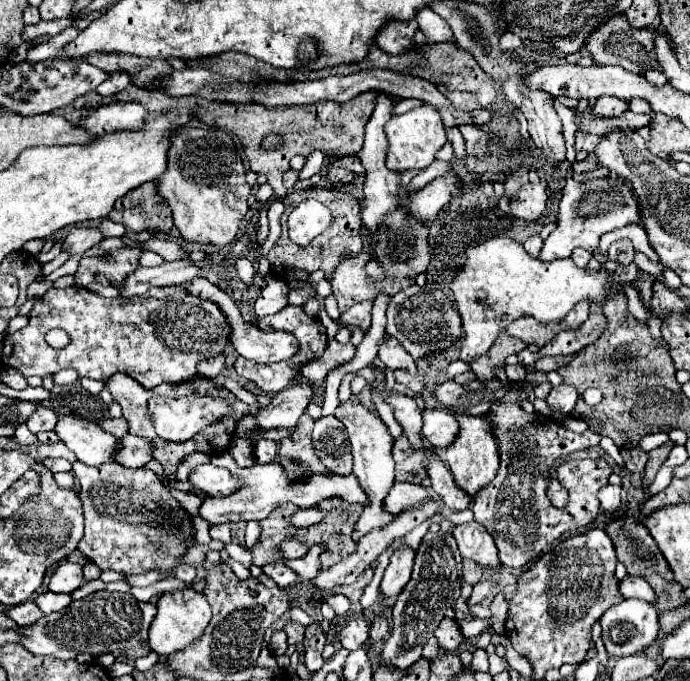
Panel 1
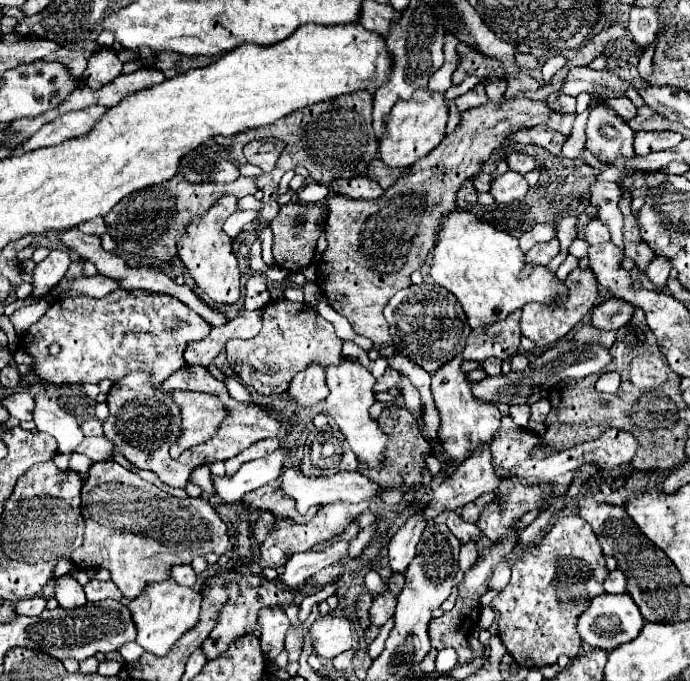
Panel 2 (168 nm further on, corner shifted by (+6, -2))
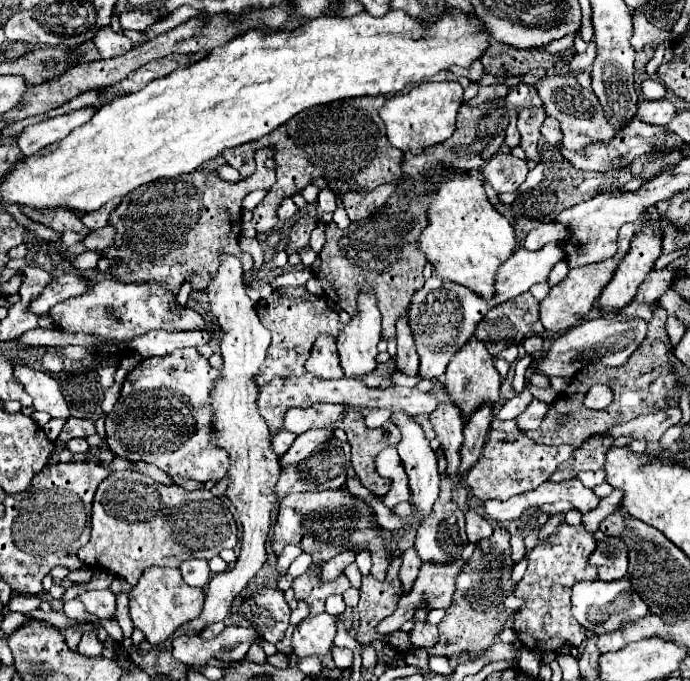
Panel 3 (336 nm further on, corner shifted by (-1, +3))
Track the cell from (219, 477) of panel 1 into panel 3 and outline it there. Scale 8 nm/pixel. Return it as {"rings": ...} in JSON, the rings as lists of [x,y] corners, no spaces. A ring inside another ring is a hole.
{"rings":[[[310,430],[310,432],[304,432],[300,434],[290,450],[286,454],[282,454],[278,460],[280,460],[280,466],[286,468],[286,466],[296,466],[298,462],[302,462],[304,458],[308,458],[318,446],[322,446],[324,442],[328,442],[332,438],[332,432],[330,430]]]}

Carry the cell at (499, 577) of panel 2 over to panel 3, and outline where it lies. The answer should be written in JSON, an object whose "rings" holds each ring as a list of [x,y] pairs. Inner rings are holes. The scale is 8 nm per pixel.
{"rings":[[[512,536],[512,562],[518,564],[522,558],[524,558],[524,540],[520,536]]]}

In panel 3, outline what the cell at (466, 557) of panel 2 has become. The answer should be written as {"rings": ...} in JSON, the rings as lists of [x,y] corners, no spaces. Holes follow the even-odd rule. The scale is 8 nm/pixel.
{"rings":[[[470,510],[466,514],[466,534],[468,534],[468,540],[476,546],[480,540],[492,536],[492,524],[476,510]]]}

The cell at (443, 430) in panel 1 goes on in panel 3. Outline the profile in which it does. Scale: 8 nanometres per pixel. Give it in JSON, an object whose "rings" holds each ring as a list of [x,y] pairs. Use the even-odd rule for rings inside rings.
{"rings":[[[406,314],[396,322],[396,330],[398,330],[398,354],[396,354],[396,366],[402,374],[410,376],[410,378],[420,378],[418,374],[418,354],[414,348],[414,340],[412,340],[412,332],[408,328],[408,320]]]}

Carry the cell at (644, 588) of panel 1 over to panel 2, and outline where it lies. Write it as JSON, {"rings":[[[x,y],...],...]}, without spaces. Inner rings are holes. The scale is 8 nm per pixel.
{"rings":[[[619,569],[611,571],[609,577],[605,579],[605,591],[607,593],[623,593],[625,585],[627,585],[627,579],[625,579],[625,575]]]}

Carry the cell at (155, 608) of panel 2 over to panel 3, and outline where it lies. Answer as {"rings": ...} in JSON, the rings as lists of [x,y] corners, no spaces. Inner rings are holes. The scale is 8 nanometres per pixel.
{"rings":[[[148,568],[130,592],[130,618],[134,628],[142,630],[146,640],[154,646],[164,644],[182,624],[198,618],[204,606],[204,590],[192,588],[182,580],[176,568]]]}

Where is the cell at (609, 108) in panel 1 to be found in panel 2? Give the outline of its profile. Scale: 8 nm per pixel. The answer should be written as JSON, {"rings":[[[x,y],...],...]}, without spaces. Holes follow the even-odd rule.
{"rings":[[[621,95],[621,97],[611,97],[607,103],[609,103],[625,121],[635,119],[635,115],[637,115],[637,107],[635,107],[633,101],[631,101],[629,97],[625,97],[625,95]]]}

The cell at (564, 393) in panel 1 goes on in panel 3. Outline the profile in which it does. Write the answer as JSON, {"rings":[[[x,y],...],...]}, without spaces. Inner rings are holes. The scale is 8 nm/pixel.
{"rings":[[[532,400],[530,406],[526,408],[526,412],[522,412],[522,414],[516,418],[520,430],[526,432],[526,430],[538,428],[540,422],[544,420],[544,416],[548,414],[548,410],[550,410],[550,404],[542,402],[542,400]]]}

